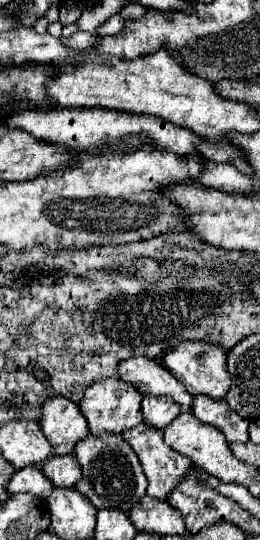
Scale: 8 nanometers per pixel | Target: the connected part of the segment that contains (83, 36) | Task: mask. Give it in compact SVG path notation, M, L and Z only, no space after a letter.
M78 31L70 38L65 39L62 37L61 40L63 43L65 43L65 45L73 49L85 49L99 43L99 41L101 41L101 35L99 35L97 32L89 33Z

